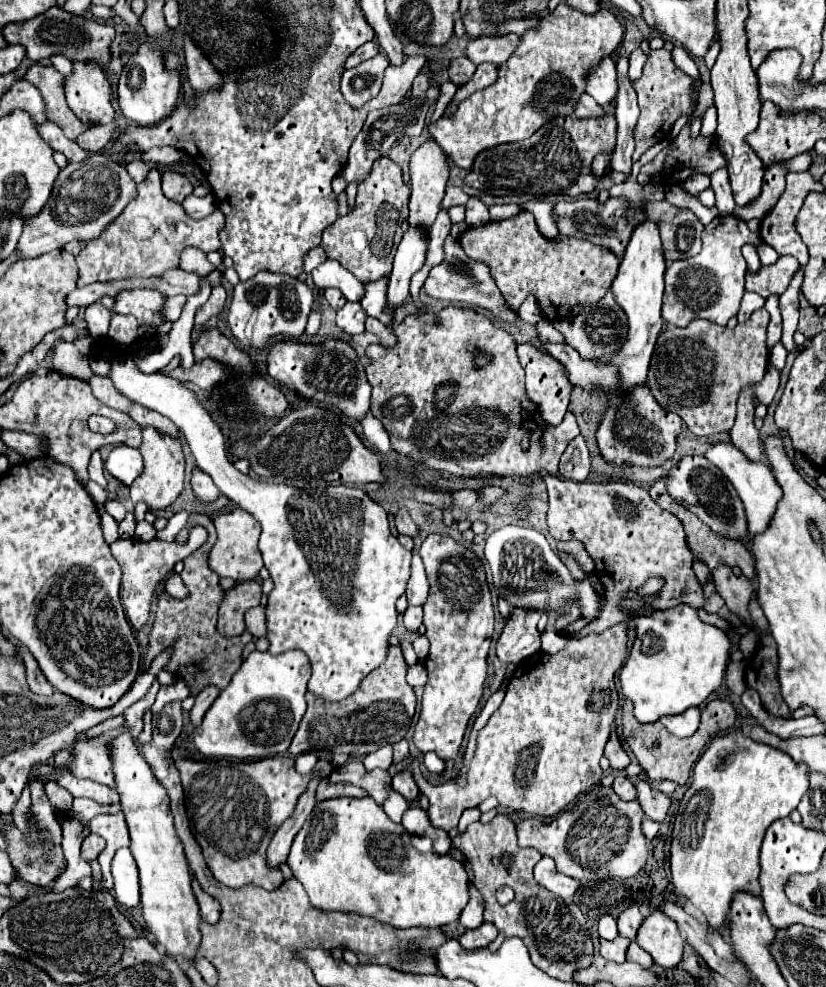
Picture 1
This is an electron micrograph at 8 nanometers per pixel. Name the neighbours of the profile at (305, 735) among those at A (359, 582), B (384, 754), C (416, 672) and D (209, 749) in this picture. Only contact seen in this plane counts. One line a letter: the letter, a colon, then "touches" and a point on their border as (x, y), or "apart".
A: touches (357, 687)
B: touches (377, 749)
C: touches (406, 678)
D: touches (299, 723)

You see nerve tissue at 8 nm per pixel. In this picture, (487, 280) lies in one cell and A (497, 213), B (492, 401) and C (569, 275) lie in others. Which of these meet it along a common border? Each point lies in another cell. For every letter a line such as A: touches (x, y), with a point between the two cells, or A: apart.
A: apart
B: touches (467, 306)
C: touches (491, 274)

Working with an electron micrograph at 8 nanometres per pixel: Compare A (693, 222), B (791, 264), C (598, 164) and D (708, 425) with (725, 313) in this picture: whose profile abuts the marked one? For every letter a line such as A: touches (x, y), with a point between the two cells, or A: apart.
A: touches (694, 254)
B: touches (744, 281)
C: apart
D: touches (698, 318)

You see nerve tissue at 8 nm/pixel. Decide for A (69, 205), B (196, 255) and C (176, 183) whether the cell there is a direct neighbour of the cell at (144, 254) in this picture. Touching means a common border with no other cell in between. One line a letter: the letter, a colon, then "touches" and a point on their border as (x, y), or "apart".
A: touches (118, 216)
B: touches (191, 246)
C: touches (163, 191)

